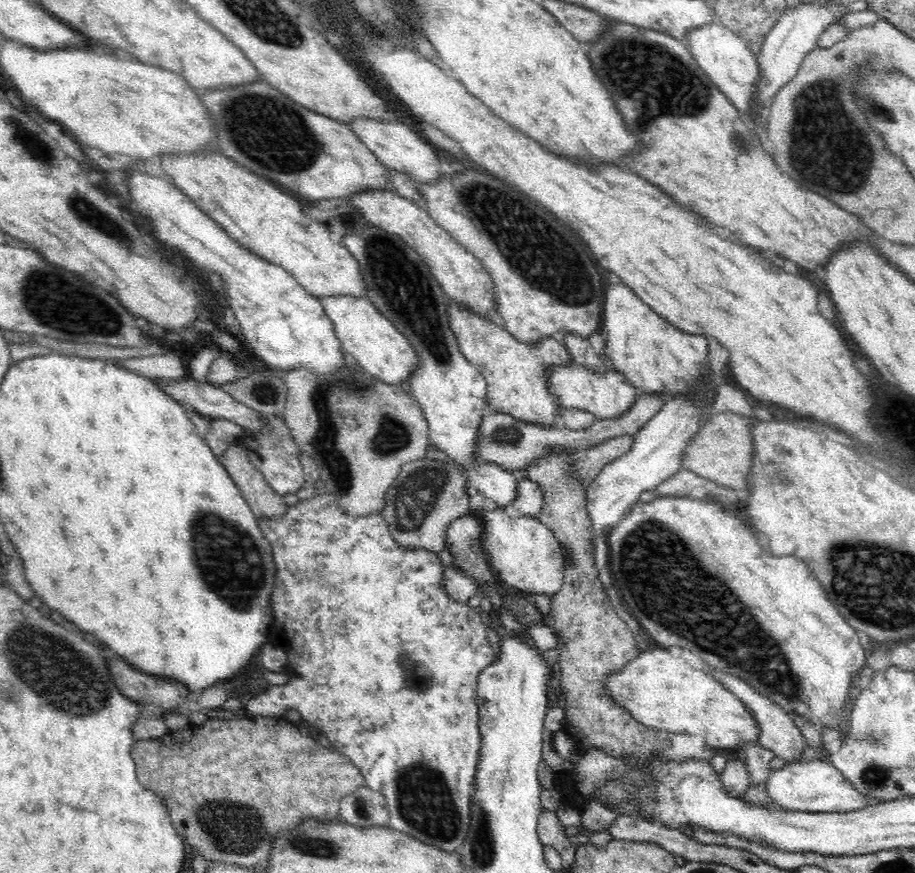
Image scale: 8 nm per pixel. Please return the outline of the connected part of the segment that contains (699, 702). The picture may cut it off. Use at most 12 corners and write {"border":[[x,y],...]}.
{"border":[[650,649],[606,680],[640,724],[758,741],[749,708],[686,655]]}

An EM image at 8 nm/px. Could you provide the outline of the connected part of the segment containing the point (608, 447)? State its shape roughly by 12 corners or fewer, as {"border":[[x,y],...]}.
{"border":[[631,434],[606,439],[572,462],[586,489],[606,464],[630,452]]}

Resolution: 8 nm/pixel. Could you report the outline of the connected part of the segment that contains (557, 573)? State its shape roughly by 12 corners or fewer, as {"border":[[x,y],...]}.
{"border":[[480,513],[491,567],[520,592],[562,589],[565,556],[534,516]]}

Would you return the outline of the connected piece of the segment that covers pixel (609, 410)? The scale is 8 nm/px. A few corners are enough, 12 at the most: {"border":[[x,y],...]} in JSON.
{"border":[[572,362],[547,374],[559,408],[599,419],[626,412],[636,398],[608,364],[594,371]]}

